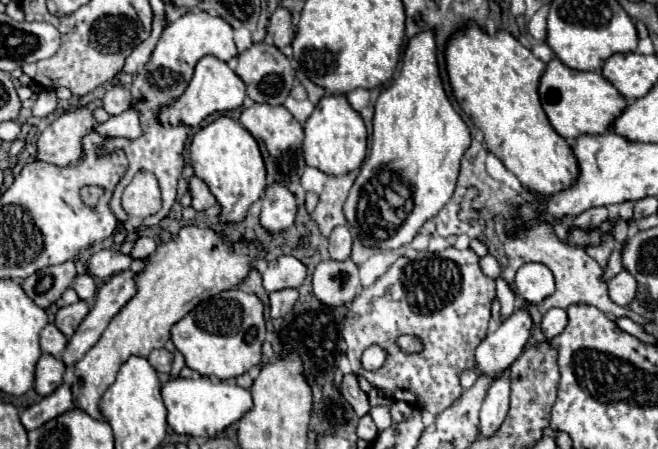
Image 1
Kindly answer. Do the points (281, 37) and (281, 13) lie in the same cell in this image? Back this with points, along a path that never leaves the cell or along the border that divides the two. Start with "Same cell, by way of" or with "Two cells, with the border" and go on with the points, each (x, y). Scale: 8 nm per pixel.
Same cell, by way of (281, 25)

